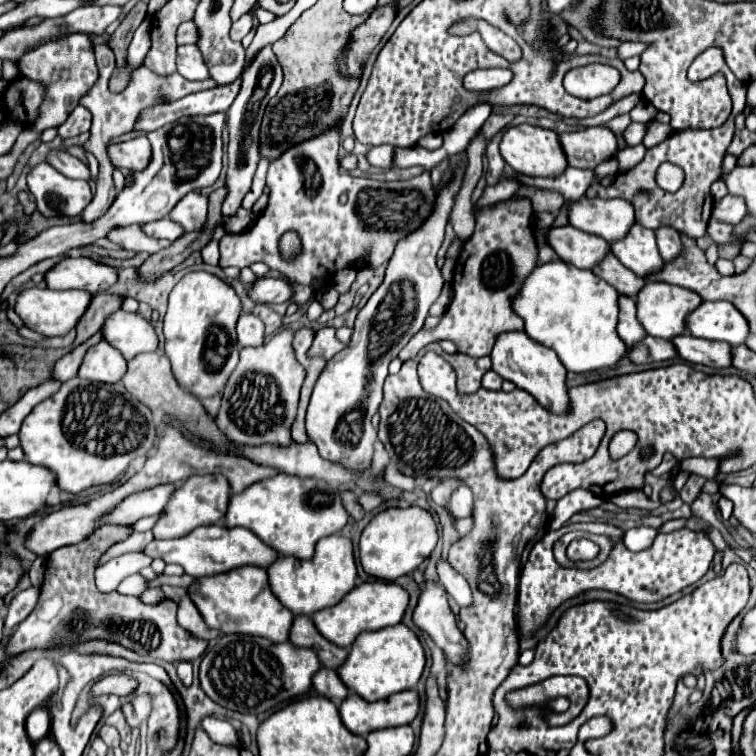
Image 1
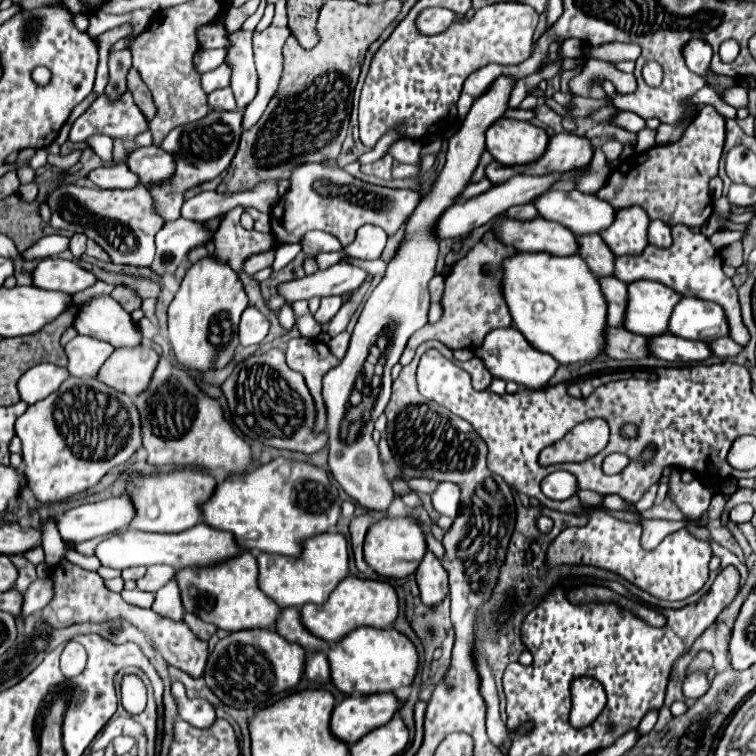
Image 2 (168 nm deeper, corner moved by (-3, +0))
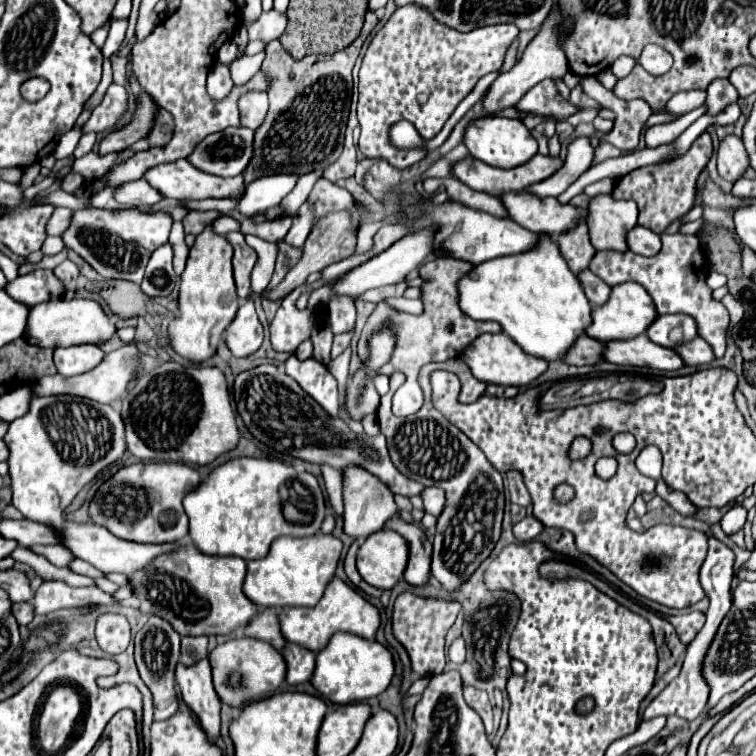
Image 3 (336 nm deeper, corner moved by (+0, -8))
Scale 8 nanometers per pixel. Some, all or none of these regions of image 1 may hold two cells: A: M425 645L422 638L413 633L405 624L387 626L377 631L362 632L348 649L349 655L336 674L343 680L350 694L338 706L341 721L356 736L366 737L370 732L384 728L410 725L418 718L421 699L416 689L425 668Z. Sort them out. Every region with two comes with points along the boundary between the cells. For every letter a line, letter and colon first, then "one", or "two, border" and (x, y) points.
A: two, border (415, 689), (397, 691), (384, 699), (374, 701), (369, 701), (357, 693), (350, 693)

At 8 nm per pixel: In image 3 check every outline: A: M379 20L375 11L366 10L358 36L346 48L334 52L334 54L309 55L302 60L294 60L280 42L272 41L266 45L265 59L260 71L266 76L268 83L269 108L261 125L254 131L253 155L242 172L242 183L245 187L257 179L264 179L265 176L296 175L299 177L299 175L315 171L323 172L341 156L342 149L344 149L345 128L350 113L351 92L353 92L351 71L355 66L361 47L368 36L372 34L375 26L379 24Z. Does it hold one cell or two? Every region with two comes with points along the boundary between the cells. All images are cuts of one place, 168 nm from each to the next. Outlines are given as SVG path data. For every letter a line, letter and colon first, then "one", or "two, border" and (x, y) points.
A: one

